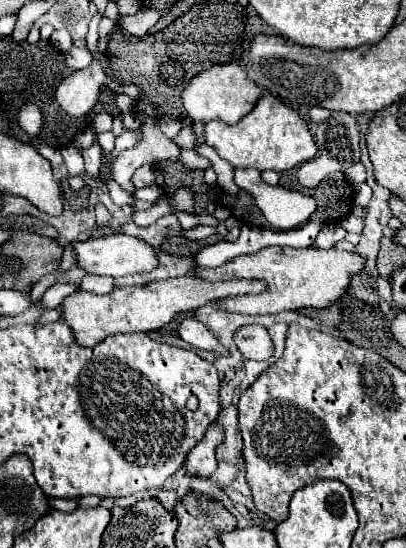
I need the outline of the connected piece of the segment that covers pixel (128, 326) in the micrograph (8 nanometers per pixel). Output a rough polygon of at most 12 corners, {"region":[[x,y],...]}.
{"region":[[191,276],[75,292],[61,302],[79,346],[157,330],[179,312],[263,282]]}

